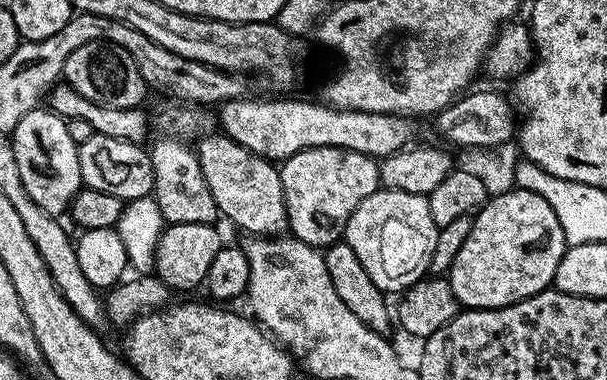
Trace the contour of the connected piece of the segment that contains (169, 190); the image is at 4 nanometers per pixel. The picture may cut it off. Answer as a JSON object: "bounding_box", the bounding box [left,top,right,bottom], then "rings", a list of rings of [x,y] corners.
{"bounding_box":[149,107,220,225],"rings":[[[176,107],[167,113],[162,113],[158,121],[162,129],[170,137],[162,137],[154,146],[149,146],[150,162],[154,172],[153,198],[160,207],[160,215],[166,225],[179,225],[180,223],[204,223],[214,225],[220,214],[216,207],[216,199],[212,199],[212,191],[208,191],[208,183],[204,183],[204,175],[200,171],[198,154],[182,141],[174,137],[186,137],[190,129],[198,125],[198,117],[193,108]]]}

